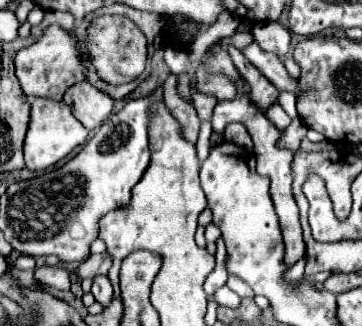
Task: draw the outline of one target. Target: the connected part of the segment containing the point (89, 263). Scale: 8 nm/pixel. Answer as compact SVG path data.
M91 254L79 268L79 278L93 278L93 274L107 274L111 268L111 256L105 254Z

